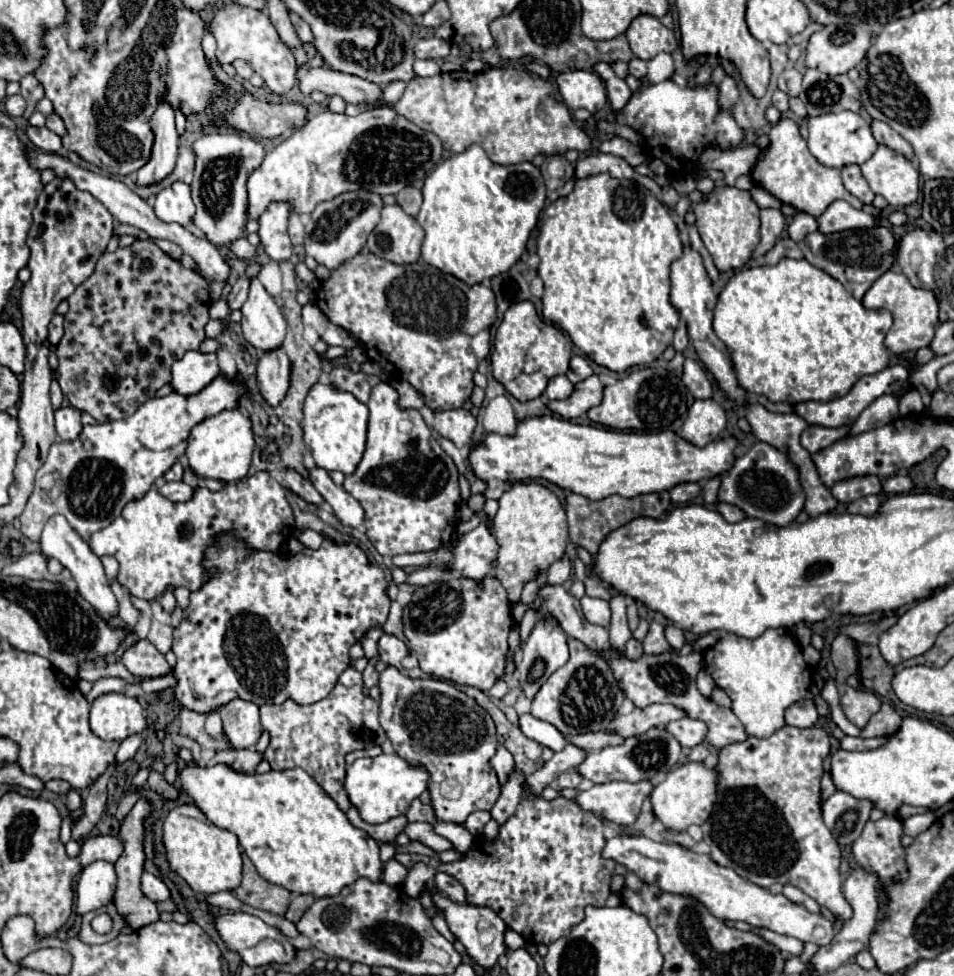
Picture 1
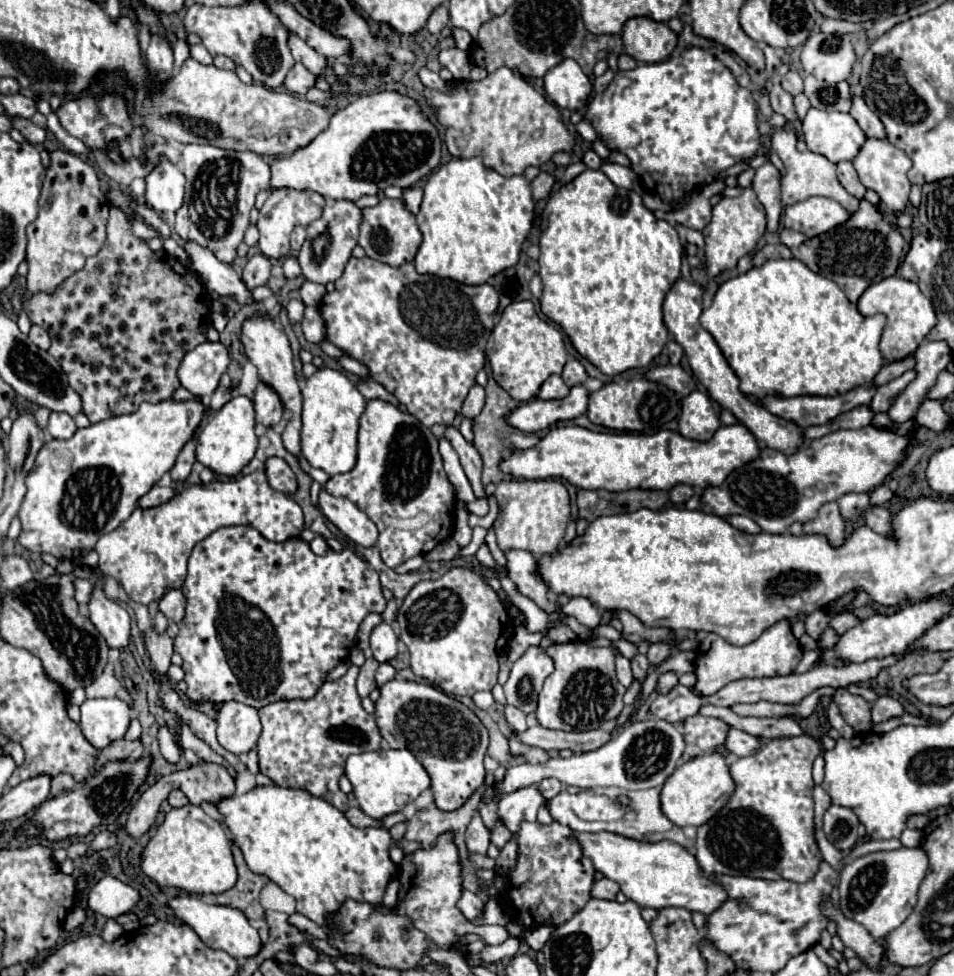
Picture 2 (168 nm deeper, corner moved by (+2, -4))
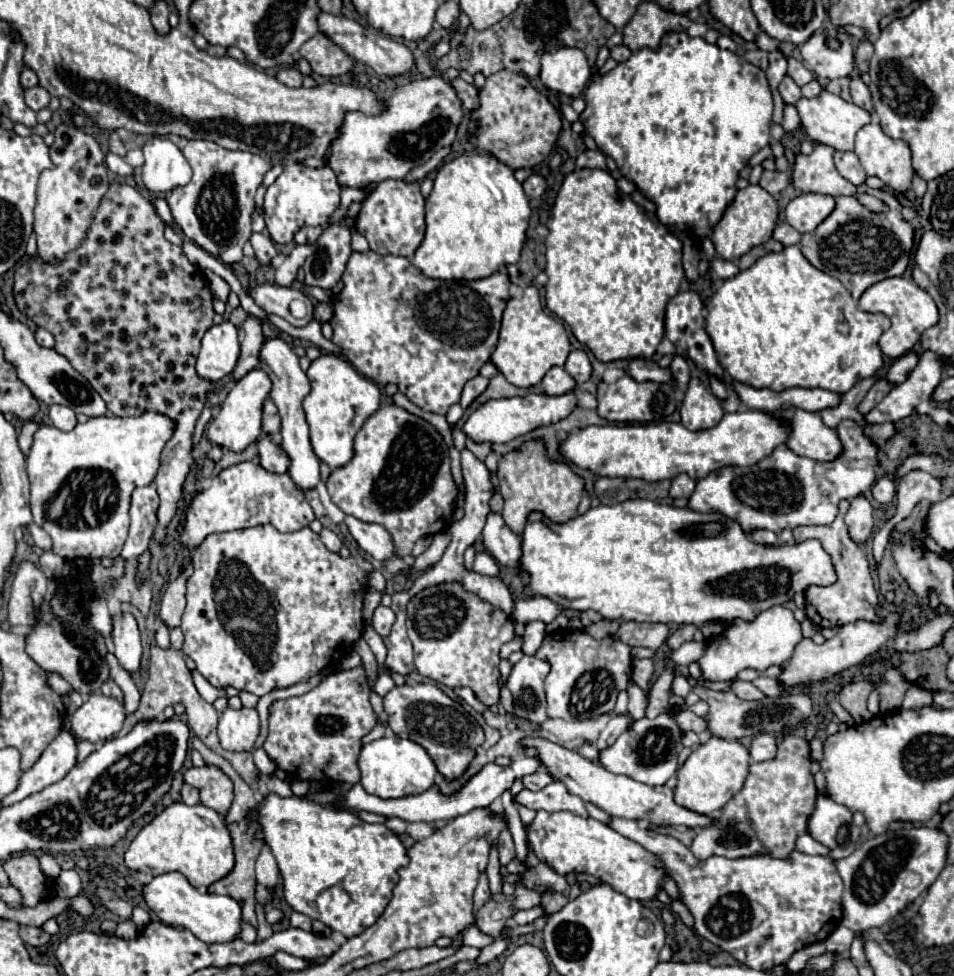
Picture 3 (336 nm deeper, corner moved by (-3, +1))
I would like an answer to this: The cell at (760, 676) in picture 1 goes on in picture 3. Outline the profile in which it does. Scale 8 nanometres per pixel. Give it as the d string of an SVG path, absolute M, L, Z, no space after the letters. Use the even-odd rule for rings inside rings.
M773 606L761 612L753 622L733 620L723 628L721 634L707 640L707 650L699 658L703 680L707 682L733 680L737 672L745 668L763 672L773 664L785 664L787 660L791 660L793 650L799 644L799 640L803 640L801 624L795 620L793 612L785 606Z

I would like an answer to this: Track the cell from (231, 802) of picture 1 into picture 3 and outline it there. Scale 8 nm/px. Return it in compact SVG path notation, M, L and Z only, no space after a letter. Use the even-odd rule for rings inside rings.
M267 794L261 806L247 812L247 820L255 820L253 838L267 844L279 864L287 904L295 912L321 920L325 926L341 932L347 938L359 936L385 912L393 896L393 888L399 882L397 870L409 862L407 850L399 836L393 834L385 824L367 824L357 818L355 812L323 806L301 796L283 798L279 794Z

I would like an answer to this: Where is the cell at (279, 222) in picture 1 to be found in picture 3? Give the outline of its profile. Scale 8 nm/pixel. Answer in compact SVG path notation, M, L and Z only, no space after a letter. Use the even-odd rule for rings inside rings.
M301 164L285 166L283 174L267 188L265 194L265 224L269 236L277 244L293 242L293 236L303 226L325 226L331 214L339 208L341 186L331 168L307 168Z

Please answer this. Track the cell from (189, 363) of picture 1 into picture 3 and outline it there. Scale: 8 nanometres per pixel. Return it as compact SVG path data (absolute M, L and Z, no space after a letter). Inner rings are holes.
M225 320L219 326L211 326L203 340L197 354L197 374L217 384L221 378L233 372L237 358L239 358L239 330Z

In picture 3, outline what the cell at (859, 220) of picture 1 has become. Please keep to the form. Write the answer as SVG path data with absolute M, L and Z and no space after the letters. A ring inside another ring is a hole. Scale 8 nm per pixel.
M801 194L787 204L785 216L787 216L787 222L795 230L805 234L805 232L813 232L833 210L835 210L835 198L833 196Z

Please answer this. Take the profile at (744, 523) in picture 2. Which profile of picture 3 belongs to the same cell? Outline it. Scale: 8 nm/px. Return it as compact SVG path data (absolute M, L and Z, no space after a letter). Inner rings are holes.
M755 530L755 532L751 532L751 540L757 542L757 544L769 544L769 546L779 544L777 534L771 532L771 530Z

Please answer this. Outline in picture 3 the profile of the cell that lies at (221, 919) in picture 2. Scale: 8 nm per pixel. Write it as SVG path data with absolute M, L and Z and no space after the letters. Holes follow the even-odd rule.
M169 872L169 874L157 876L151 884L147 884L143 888L143 900L159 916L159 920L163 920L165 924L171 924L171 926L183 926L207 944L215 944L215 942L225 944L225 942L233 942L235 938L239 938L241 922L243 922L241 904L237 900L233 900L231 896L199 892L179 872Z

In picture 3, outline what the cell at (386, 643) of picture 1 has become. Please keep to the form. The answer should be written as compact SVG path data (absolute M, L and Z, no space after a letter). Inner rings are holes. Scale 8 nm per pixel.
M379 606L373 614L373 628L381 638L387 638L391 634L391 626L395 622L395 612L391 608Z

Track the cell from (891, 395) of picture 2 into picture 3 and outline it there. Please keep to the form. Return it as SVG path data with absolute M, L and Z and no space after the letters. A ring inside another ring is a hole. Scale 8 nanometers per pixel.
M909 352L909 354L901 356L901 358L889 368L889 372L887 372L887 380L891 380L893 386L901 384L903 380L907 380L907 376L911 374L911 370L913 370L915 366L917 366L917 354Z

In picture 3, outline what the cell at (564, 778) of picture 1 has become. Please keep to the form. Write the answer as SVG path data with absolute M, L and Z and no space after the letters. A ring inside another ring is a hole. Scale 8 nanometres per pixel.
M539 768L535 774L531 774L531 776L525 776L525 778L523 778L523 786L525 786L527 790L537 792L537 790L545 788L547 784L551 784L553 780L555 780L555 778L553 778L545 768Z

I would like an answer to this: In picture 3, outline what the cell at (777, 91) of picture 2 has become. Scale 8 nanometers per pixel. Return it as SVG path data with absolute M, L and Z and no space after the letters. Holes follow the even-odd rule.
M785 76L781 80L781 84L779 84L777 90L779 90L779 94L781 94L781 98L783 98L785 104L797 104L797 100L801 98L801 88L789 76Z

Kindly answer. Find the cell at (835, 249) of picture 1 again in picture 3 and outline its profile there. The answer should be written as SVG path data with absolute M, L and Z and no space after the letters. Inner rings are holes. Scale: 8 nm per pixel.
M861 184L857 192L867 192L881 198L889 206L889 210L871 212L855 198L839 196L833 214L825 218L813 232L803 234L801 238L803 256L821 272L827 272L833 278L841 280L855 300L859 300L859 296L871 284L901 276L909 266L909 254L913 248L913 228L903 220L899 200L887 190L871 190L865 184Z

